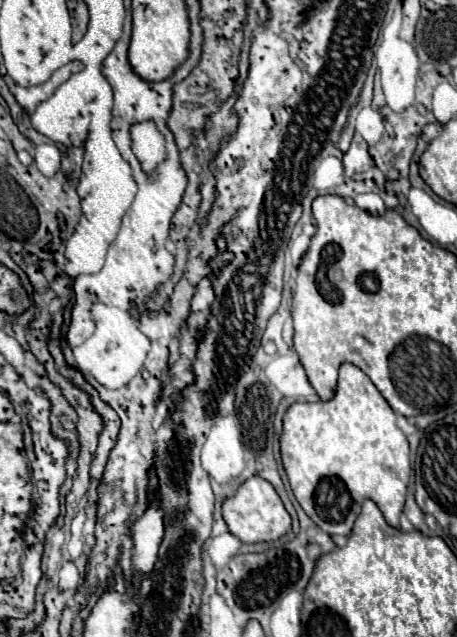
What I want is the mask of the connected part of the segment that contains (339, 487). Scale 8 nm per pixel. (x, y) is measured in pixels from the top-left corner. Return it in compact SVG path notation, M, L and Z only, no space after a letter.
M354 364L340 366L338 390L328 402L296 402L288 408L284 416L282 432L282 462L286 476L290 480L292 492L304 512L330 536L350 536L352 526L360 514L364 500L376 502L386 522L400 528L400 514L406 502L408 482L410 482L410 448L408 438L396 424L396 414L372 380Z

